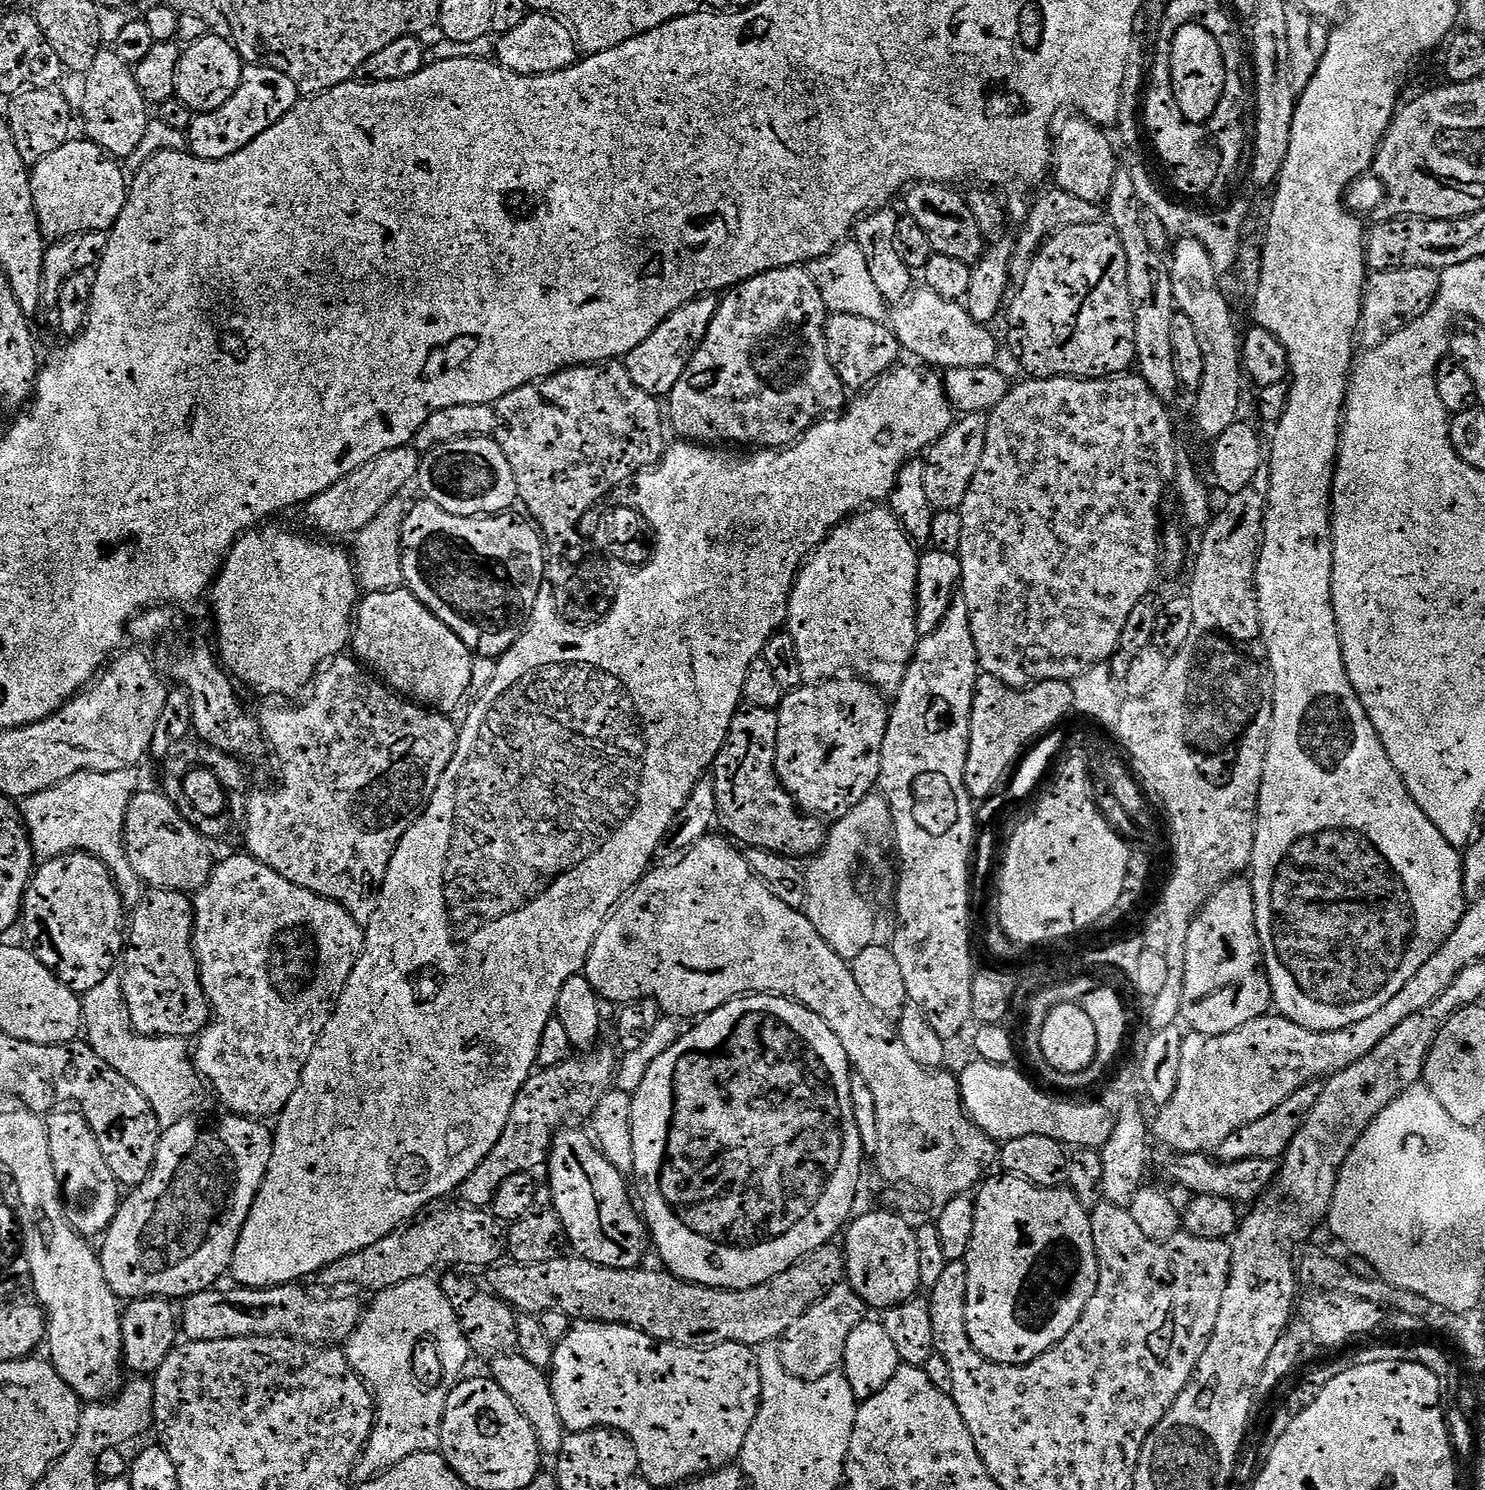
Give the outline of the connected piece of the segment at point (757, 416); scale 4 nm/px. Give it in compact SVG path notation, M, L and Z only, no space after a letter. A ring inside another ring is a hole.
M807 267L775 268L729 288L717 303L714 322L690 358L686 374L666 397L666 420L684 442L705 446L751 446L779 450L796 443L812 425L845 407L846 387L830 364L824 327L830 313Z

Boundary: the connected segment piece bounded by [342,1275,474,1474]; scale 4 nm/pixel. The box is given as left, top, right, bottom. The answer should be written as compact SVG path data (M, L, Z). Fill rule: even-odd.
M431 1275L419 1276L379 1293L373 1299L376 1301L369 1308L367 1305L366 1311L361 1315L360 1325L351 1332L343 1345L342 1351L347 1356L350 1366L363 1378L365 1384L372 1389L373 1396L376 1397L376 1425L370 1434L368 1445L364 1448L364 1455L360 1458L358 1468L361 1473L363 1471L368 1472L364 1474L386 1472L389 1468L398 1466L398 1462L414 1454L435 1452L440 1447L446 1396L443 1391L439 1392L441 1390L439 1387L418 1382L412 1365L416 1345L429 1338L435 1340L444 1354L445 1373L452 1375L453 1372L456 1378L465 1375L464 1367L467 1366L468 1359L473 1359L474 1353L456 1316L454 1306L450 1306L439 1283L432 1279Z

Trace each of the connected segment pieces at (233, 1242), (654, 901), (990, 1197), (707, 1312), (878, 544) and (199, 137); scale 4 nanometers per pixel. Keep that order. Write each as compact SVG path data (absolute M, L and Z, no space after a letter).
M181 1115L174 1122L174 1126L163 1129L160 1133L160 1141L156 1147L156 1157L152 1163L152 1169L147 1178L141 1184L137 1184L121 1199L120 1209L116 1211L116 1217L108 1231L103 1233L102 1241L104 1245L99 1245L98 1255L100 1265L106 1274L106 1282L110 1290L121 1301L131 1302L134 1300L150 1300L153 1298L163 1298L173 1302L183 1301L189 1296L199 1292L209 1291L219 1282L232 1267L234 1258L234 1246L238 1246L238 1238L242 1234L242 1226L246 1226L246 1218L250 1218L250 1210L254 1206L254 1198L266 1178L266 1170L270 1166L272 1157L273 1129L268 1128L267 1123L250 1116L184 1116Z
M716 835L704 836L681 860L668 862L663 866L656 866L660 868L653 867L645 872L644 877L616 905L612 915L602 926L602 930L590 950L588 960L584 963L582 975L588 979L590 986L594 986L594 990L601 1001L608 1003L609 1000L610 1003L616 1004L615 1006L623 1006L632 1000L651 998L656 1001L656 1005L659 1006L663 1015L673 1017L680 1022L706 1017L714 1010L726 1006L726 1002L739 1000L741 996L771 994L797 1000L802 1006L814 1010L814 1014L821 1016L830 1026L830 1030L834 1030L834 1034L838 1034L838 1042L842 1042L842 1050L846 1050L849 1065L856 1074L866 1078L867 1085L870 1086L871 1093L874 1094L878 1118L878 1150L874 1156L874 1161L880 1167L881 1174L889 1180L890 1183L888 1184L907 1186L919 1193L921 1197L923 1197L922 1195L929 1196L934 1202L933 1205L936 1206L950 1202L950 1198L955 1196L971 1193L985 1179L986 1173L989 1171L989 1169L987 1170L988 1163L991 1160L993 1163L997 1159L998 1144L997 1141L990 1139L973 1120L969 1120L960 1097L959 1079L953 1073L951 1076L950 1073L946 1072L947 1070L924 1068L918 1062L914 1062L913 1058L910 1058L909 1051L902 1044L902 1038L899 1037L893 1021L884 1013L874 1010L874 1006L870 1006L870 1002L866 1002L862 990L858 990L858 982L853 981L854 974L849 961L838 958L838 954L834 954L834 950L830 950L830 946L822 938L822 934L818 934L818 930L814 930L814 926L808 921L807 915L801 909L786 906L786 902L782 902L782 898L778 898L770 891L764 879L758 874L754 874L754 870L748 865L747 855L731 839L725 838L723 835L720 835L721 837Z
M989 1175L979 1185L978 1191L974 1196L976 1201L974 1238L970 1242L970 1250L966 1257L968 1273L966 1274L964 1317L966 1318L968 1337L974 1348L978 1350L978 1354L982 1354L995 1364L1028 1364L1032 1360L1038 1359L1042 1354L1049 1352L1058 1342L1062 1342L1062 1338L1066 1338L1066 1334L1070 1334L1070 1330L1074 1330L1078 1318L1082 1318L1082 1310L1086 1310L1086 1302L1090 1302L1090 1298L1094 1298L1094 1290L1098 1290L1100 1267L1096 1257L1092 1218L1089 1209L1084 1208L1082 1202L1078 1202L1078 1198L1074 1195L1071 1188L1067 1186L1043 1188L1037 1184L1031 1184L1028 1180L1021 1178L1021 1176L999 1175Z
M832 1242L823 1244L818 1250L803 1256L794 1266L782 1270L782 1274L753 1288L707 1288L704 1284L680 1280L667 1270L659 1271L651 1272L648 1266L604 1268L589 1260L581 1260L575 1254L561 1254L550 1262L537 1264L501 1263L487 1273L487 1287L520 1314L561 1312L571 1316L573 1321L586 1319L600 1320L603 1324L626 1324L629 1328L638 1328L646 1335L653 1336L655 1340L680 1344L684 1348L715 1348L718 1344L768 1346L779 1341L788 1333L790 1326L794 1326L794 1322L798 1322L798 1318L802 1318L802 1314L814 1306L814 1302L822 1299L846 1276L843 1251Z
M869 506L843 520L804 566L792 585L786 631L794 638L798 662L805 681L819 682L839 677L851 666L857 677L875 684L881 692L894 694L906 678L908 664L916 649L916 587L918 586L917 545L902 530L891 507Z
M267 62L248 64L238 90L218 110L196 114L186 131L187 151L203 160L225 160L238 150L250 146L258 134L266 134L283 116L300 103L302 93L282 70L274 70Z

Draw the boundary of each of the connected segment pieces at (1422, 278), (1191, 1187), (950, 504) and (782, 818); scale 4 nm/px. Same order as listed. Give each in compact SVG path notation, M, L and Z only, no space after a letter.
M1395 268L1381 272L1369 271L1364 281L1362 314L1358 340L1365 349L1377 348L1398 330L1410 326L1426 310L1432 308L1440 289L1440 272L1435 268Z
M1202 1152L1163 1153L1160 1168L1176 1184L1181 1184L1189 1194L1222 1196L1237 1205L1251 1206L1273 1187L1278 1175L1277 1161L1266 1158L1250 1158L1233 1164L1217 1162L1211 1155Z
M965 412L953 419L950 430L946 430L938 442L928 445L922 460L926 470L926 498L937 512L954 512L962 506L966 490L970 490L970 482L974 482L974 474L978 474L982 450L986 450L987 429L987 412Z
M741 707L730 722L728 737L716 759L714 779L718 798L716 819L733 841L748 848L761 848L793 858L812 858L823 848L825 821L802 812L776 773L775 711Z

